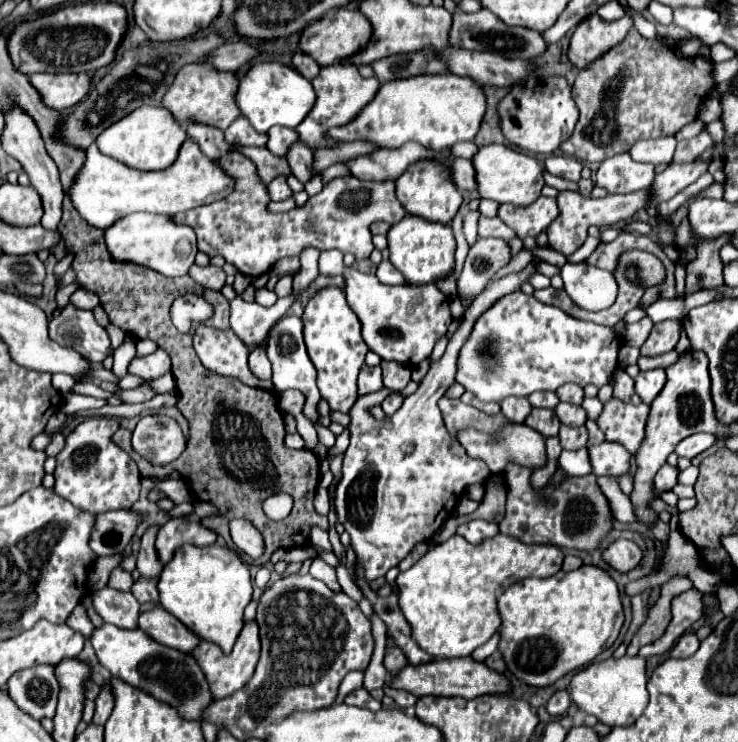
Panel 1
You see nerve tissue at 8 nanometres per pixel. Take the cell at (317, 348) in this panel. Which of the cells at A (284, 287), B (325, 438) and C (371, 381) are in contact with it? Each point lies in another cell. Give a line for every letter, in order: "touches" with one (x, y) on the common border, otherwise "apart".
A: apart
B: touches (309, 358)
C: touches (356, 380)

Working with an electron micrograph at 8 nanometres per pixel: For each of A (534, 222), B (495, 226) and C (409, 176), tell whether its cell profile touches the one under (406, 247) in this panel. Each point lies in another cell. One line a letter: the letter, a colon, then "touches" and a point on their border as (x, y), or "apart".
A: apart
B: apart
C: touches (427, 219)

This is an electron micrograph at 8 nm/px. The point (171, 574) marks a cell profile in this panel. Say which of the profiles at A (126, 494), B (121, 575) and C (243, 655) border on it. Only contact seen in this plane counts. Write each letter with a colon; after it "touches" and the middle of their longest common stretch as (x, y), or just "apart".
A: apart
B: apart
C: touches (219, 646)

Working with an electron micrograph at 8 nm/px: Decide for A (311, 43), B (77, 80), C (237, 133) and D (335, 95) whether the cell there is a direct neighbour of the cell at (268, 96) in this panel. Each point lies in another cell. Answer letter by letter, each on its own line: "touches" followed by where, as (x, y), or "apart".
A: apart
B: apart
C: touches (252, 125)
D: touches (313, 104)

